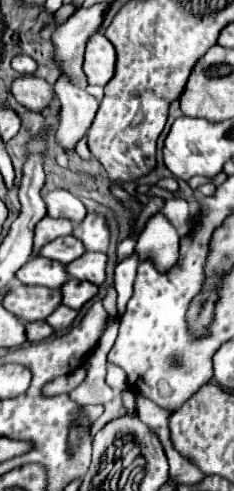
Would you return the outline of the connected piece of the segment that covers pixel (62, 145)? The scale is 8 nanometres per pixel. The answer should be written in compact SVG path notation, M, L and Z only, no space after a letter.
M59 76L55 84L55 94L61 102L61 120L55 134L57 148L63 152L75 152L79 140L93 124L93 118L99 110L99 100L85 90L67 84L63 76Z

